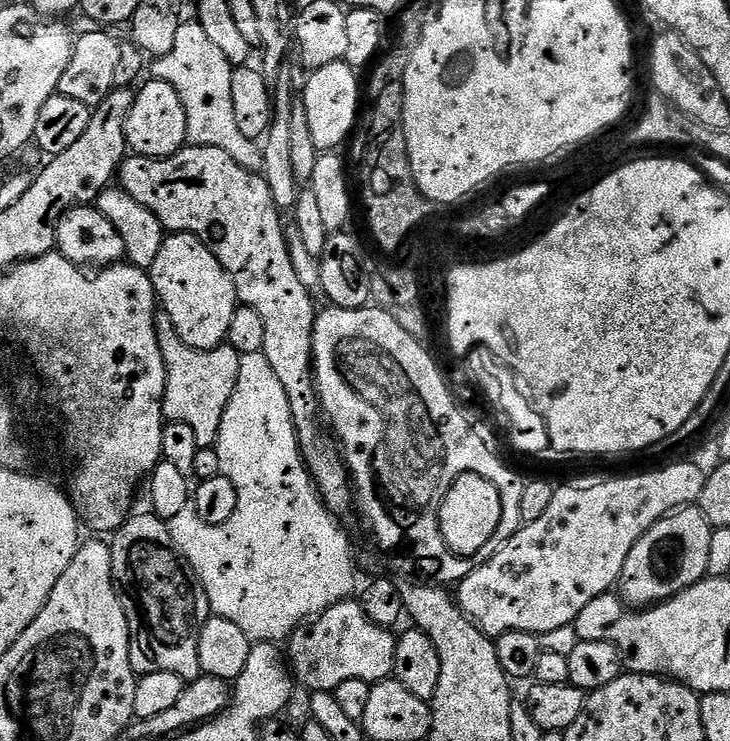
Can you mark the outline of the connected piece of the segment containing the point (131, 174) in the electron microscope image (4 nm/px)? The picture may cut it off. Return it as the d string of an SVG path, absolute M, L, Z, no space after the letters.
M185 146L174 155L164 156L160 160L129 155L120 165L118 184L136 202L142 202L142 206L149 208L169 233L189 232L212 251L214 258L218 258L234 282L237 301L243 307L258 310L266 326L264 357L270 366L274 366L274 374L278 374L278 380L286 390L292 420L296 424L296 436L300 439L300 454L312 473L317 489L324 490L327 484L340 484L344 476L346 480L346 465L338 451L337 441L320 429L320 420L316 417L316 412L318 414L321 411L321 404L312 367L312 331L316 325L318 308L312 305L312 296L304 285L305 277L300 276L292 260L288 240L284 237L284 224L280 221L281 209L277 208L263 175L259 171L244 168L221 148Z

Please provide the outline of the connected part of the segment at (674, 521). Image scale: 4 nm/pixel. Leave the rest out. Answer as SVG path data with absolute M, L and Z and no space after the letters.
M689 506L673 512L671 516L663 516L630 550L630 558L626 558L626 566L618 581L618 592L632 603L632 606L655 606L663 604L672 596L685 592L690 586L699 584L708 576L710 562L710 538L714 529L699 507Z

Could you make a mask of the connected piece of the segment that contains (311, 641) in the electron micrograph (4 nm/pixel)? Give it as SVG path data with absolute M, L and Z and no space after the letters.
M349 598L330 606L307 626L295 628L286 641L286 660L294 673L295 679L308 687L309 693L335 692L342 682L350 678L365 680L367 684L375 684L377 680L387 680L394 670L394 654L396 653L397 637L389 629L378 626L364 613L359 599Z

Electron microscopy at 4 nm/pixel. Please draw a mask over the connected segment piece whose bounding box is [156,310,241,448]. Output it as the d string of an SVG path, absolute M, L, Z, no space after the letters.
M160 310L156 313L156 337L158 350L162 350L162 362L166 366L166 386L164 387L164 418L168 422L186 422L194 430L200 448L211 448L219 436L222 414L234 394L238 382L238 366L241 354L225 342L218 348L198 350L186 346L170 322L170 314Z

